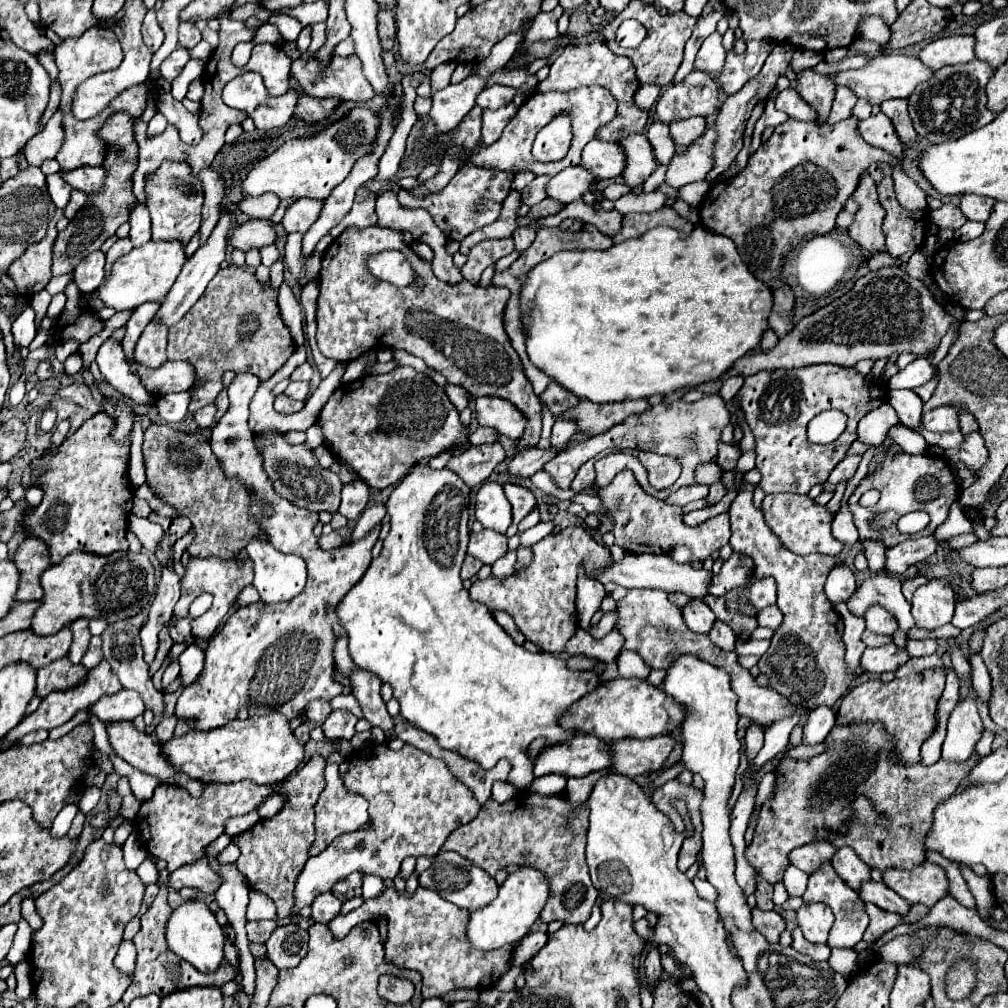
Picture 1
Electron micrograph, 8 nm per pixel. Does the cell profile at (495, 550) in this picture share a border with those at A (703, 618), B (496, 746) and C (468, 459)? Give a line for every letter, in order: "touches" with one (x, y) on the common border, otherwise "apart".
A: apart
B: touches (467, 543)
C: apart

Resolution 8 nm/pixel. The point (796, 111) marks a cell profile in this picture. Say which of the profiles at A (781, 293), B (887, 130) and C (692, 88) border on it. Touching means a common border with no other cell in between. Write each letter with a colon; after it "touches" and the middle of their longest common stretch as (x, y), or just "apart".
A: touches (801, 121)
B: apart
C: apart

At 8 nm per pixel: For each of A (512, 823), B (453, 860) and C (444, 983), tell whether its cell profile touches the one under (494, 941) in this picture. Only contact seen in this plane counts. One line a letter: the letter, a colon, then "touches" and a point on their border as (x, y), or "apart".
A: touches (547, 879)
B: touches (488, 903)
C: touches (475, 946)

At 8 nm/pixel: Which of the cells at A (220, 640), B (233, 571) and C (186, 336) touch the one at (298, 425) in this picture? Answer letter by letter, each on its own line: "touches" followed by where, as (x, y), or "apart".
A: touches (248, 410)
B: apart
C: touches (282, 367)

